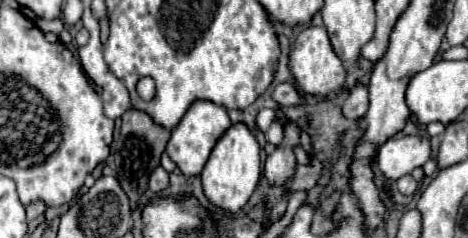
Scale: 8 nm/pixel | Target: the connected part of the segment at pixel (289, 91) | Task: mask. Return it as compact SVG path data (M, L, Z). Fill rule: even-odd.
M281 83L275 87L273 91L273 101L279 105L279 107L297 107L299 101L301 101L301 95L297 93L297 89L289 83Z

